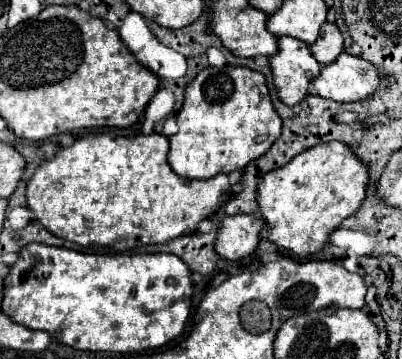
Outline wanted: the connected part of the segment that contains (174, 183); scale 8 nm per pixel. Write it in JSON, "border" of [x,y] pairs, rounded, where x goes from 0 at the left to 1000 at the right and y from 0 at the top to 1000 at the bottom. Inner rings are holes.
{"border":[[[271,370],[249,373],[219,373],[219,379],[194,382],[187,387],[179,407],[169,412],[154,412],[139,423],[134,440],[114,446],[109,457],[95,462],[95,474],[85,479],[85,490],[70,501],[70,518],[65,518],[65,568],[70,568],[70,585],[85,596],[85,607],[119,641],[129,646],[134,657],[144,663],[159,663],[159,669],[174,669],[174,674],[189,674],[189,680],[204,680],[204,685],[224,685],[224,680],[239,680],[239,685],[264,685],[264,691],[279,691],[284,702],[318,702],[318,696],[333,696],[333,691],[348,691],[348,685],[368,685],[368,680],[403,680],[403,674],[418,674],[428,663],[443,663],[463,646],[478,646],[488,641],[493,618],[517,607],[527,591],[537,591],[552,568],[557,568],[557,552],[572,546],[572,507],[567,507],[567,490],[557,485],[537,485],[532,496],[517,496],[517,501],[468,501],[468,496],[448,496],[418,457],[413,446],[413,423],[418,423],[418,384],[413,379],[398,379],[398,373],[348,373],[338,384],[308,384],[308,379],[279,379]]]}

